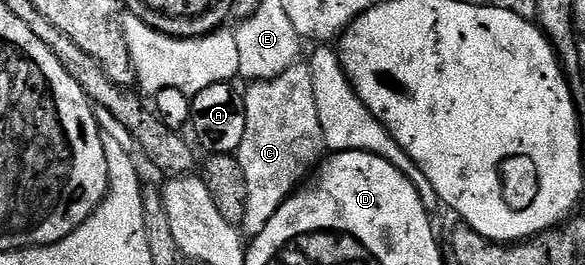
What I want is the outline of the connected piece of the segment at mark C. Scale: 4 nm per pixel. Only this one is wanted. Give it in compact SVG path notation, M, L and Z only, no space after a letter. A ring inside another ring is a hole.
M297 61L278 77L257 79L247 86L248 92L245 90L242 95L246 133L242 133L242 145L234 154L242 165L242 173L246 173L246 217L242 231L245 236L254 237L270 225L270 217L309 178L326 148L307 62Z

